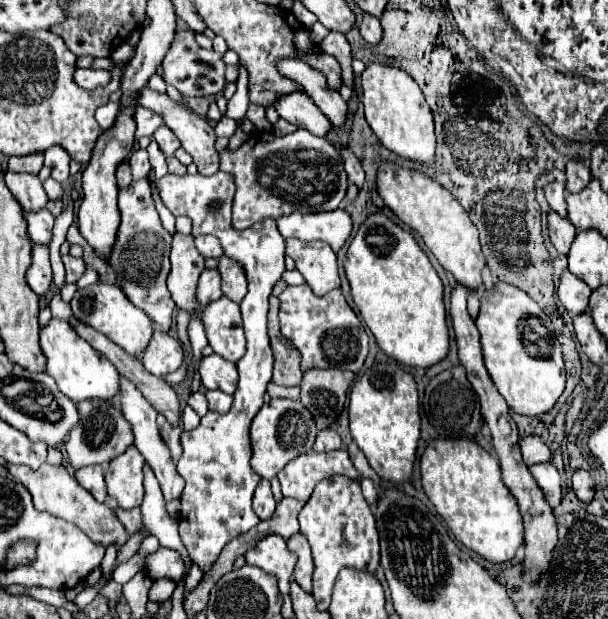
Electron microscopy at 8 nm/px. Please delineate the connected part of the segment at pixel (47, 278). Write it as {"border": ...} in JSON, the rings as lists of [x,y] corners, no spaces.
{"border":[[[34,245],[32,247],[32,265],[26,273],[26,283],[36,295],[44,295],[52,283],[52,269],[48,259],[48,247],[46,245]]]}

